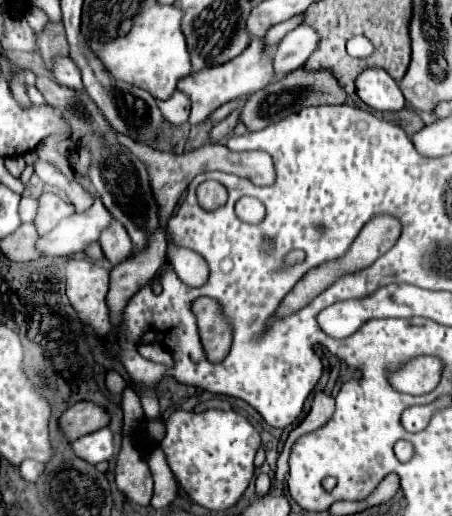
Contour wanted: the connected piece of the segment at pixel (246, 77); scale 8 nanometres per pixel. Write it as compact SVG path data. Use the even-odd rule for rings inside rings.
M252 40L250 46L240 56L236 56L236 60L228 60L228 64L220 64L216 68L202 68L200 72L190 72L182 80L178 80L176 90L190 96L190 104L192 104L190 124L198 124L206 120L222 104L236 98L244 98L244 96L248 98L254 92L262 90L266 84L272 82L272 78L274 78L272 54L264 50L262 40Z

